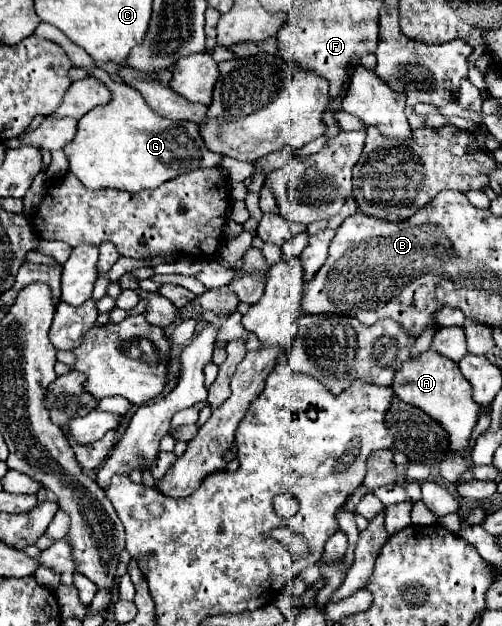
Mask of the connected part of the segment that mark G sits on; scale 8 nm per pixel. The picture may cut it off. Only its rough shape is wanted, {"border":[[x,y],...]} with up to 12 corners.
{"border":[[41,22],[111,102],[63,148],[89,190],[139,192],[211,168],[199,126],[155,114],[81,46]]}

